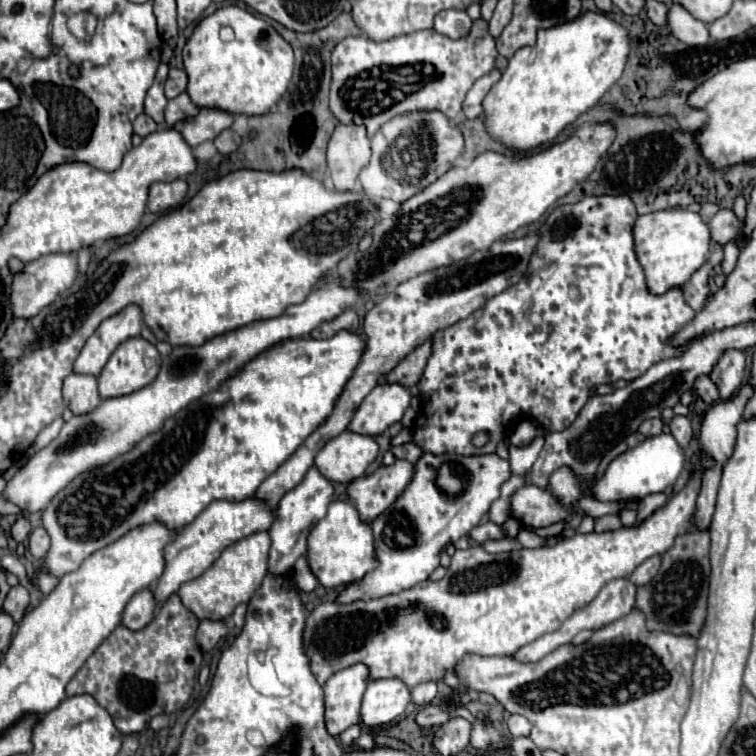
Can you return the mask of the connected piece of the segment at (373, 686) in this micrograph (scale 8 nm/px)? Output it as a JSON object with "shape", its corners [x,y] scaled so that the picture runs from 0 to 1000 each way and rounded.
{"shape":[[[526,897],[495,899],[487,905],[476,931],[476,958],[484,963],[500,963],[529,944],[542,931],[542,915]]]}

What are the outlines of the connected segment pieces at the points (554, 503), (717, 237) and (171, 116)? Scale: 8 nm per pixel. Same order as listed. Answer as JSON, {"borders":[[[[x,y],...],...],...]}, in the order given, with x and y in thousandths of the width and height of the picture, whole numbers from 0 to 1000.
{"borders":[[[[693,640],[675,656],[675,680],[693,696],[728,696],[751,680],[757,680],[759,672],[746,672],[738,667],[738,661],[706,640]]],[[[950,278],[950,283],[937,294],[939,315],[944,323],[958,325],[963,317],[968,317],[976,307],[976,291],[968,278]]],[[[241,122],[238,127],[222,132],[222,140],[220,140],[220,164],[228,169],[233,161],[243,159],[243,156],[251,156],[251,153],[259,153],[265,143],[254,138],[251,127],[246,122]]]]}

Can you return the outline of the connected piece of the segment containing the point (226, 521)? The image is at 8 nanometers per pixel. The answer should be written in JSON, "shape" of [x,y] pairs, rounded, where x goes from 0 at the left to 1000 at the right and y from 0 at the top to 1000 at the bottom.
{"shape":[[[328,659],[320,664],[283,661],[275,672],[270,672],[270,677],[265,677],[259,683],[259,688],[254,693],[243,696],[233,706],[233,712],[220,720],[220,725],[217,725],[217,743],[220,743],[217,759],[212,762],[206,775],[201,778],[209,802],[220,799],[220,794],[235,783],[238,772],[262,765],[272,751],[278,751],[280,743],[291,735],[291,730],[299,722],[304,722],[304,720],[310,720],[310,717],[315,717],[336,704],[354,701],[360,688],[362,688],[362,680],[357,677],[357,672],[339,659]]]}

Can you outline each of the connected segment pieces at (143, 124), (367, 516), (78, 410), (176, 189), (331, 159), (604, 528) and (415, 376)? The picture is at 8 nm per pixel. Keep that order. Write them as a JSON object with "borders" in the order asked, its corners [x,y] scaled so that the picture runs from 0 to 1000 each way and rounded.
{"borders":[[[[185,151],[185,153],[180,156],[180,161],[177,161],[177,175],[180,175],[183,180],[188,180],[188,183],[193,183],[196,177],[201,177],[206,169],[209,169],[206,161],[204,161],[196,151]]],[[[524,608],[519,616],[503,616],[495,627],[471,632],[460,640],[460,659],[476,680],[476,688],[489,693],[511,677],[545,638],[548,614]]],[[[93,495],[85,503],[85,529],[95,548],[108,550],[111,545],[122,545],[122,540],[132,537],[132,524],[127,513],[127,500],[114,495]]],[[[228,238],[228,241],[204,241],[198,246],[196,278],[198,280],[217,280],[233,275],[246,259],[246,241]]],[[[447,164],[434,188],[434,225],[447,254],[463,254],[471,246],[476,225],[489,212],[489,185],[481,167]]],[[[804,680],[804,683],[787,687],[786,702],[790,705],[810,704],[810,701],[817,701],[817,698],[823,698],[817,680]]],[[[563,450],[558,458],[553,458],[550,463],[545,463],[513,497],[511,503],[516,508],[532,508],[537,513],[548,513],[550,505],[556,503],[558,492],[561,492],[561,484],[563,484],[563,476],[569,471],[569,460],[571,460],[571,452]]]]}

